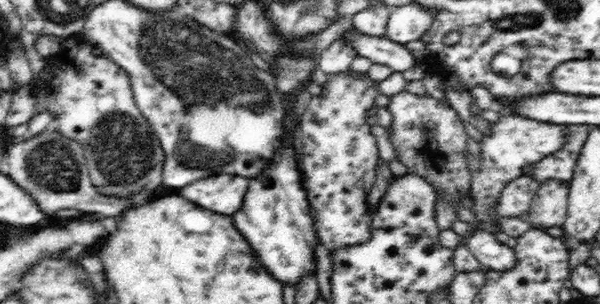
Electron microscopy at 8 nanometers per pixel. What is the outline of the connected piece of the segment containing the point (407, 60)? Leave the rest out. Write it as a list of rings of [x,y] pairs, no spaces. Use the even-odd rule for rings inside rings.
[[[353,26],[343,34],[343,37],[351,41],[358,56],[365,56],[375,64],[384,64],[391,68],[393,73],[411,70],[417,63],[405,45],[393,42],[387,37],[367,36],[358,32]]]

